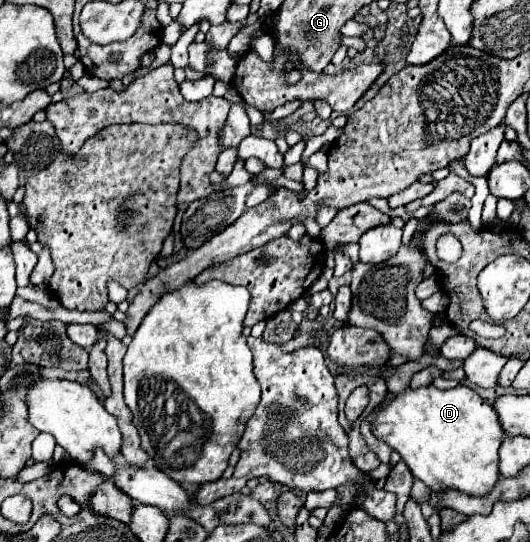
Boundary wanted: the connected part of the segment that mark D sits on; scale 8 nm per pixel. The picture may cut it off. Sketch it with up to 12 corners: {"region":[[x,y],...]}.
{"region":[[475,390],[397,394],[373,434],[433,492],[487,496],[505,438]]}

